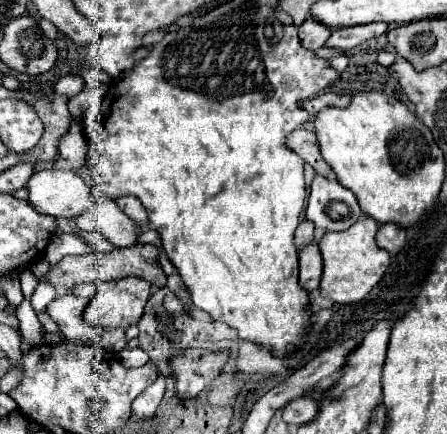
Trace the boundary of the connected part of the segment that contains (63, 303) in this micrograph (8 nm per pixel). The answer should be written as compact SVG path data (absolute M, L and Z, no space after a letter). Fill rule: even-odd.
M63 295L63 297L57 297L53 303L49 303L47 311L69 341L89 343L89 345L97 347L97 345L101 345L103 331L97 327L87 327L85 319L81 319L87 303L89 303L89 299L85 299L85 297Z

